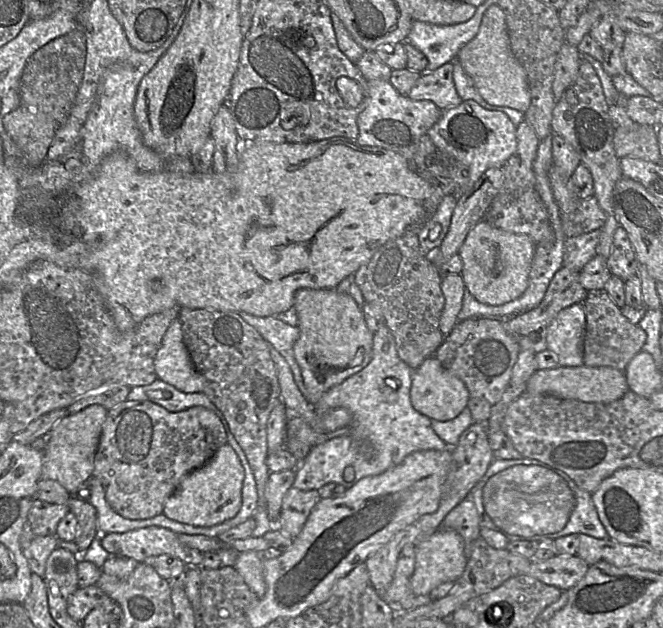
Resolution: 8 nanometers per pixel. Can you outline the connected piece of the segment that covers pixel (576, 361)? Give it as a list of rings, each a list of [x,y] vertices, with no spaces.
[[[581,303],[562,309],[547,328],[547,350],[558,357],[558,366],[583,365],[586,316]]]

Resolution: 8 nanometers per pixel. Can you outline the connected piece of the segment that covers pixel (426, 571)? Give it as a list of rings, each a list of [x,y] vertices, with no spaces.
[[[438,529],[415,545],[415,570],[410,579],[414,596],[428,595],[444,582],[456,582],[467,565],[463,538],[453,529]]]

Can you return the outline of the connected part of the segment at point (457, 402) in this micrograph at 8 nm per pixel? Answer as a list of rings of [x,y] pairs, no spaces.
[[[433,356],[426,358],[411,376],[410,401],[412,407],[432,421],[448,421],[458,416],[466,407],[470,395],[465,384],[442,367]]]

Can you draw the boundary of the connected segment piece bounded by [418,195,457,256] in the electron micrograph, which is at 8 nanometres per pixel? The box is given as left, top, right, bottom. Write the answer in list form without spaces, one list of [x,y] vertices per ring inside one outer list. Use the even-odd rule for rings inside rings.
[[[444,195],[435,214],[418,234],[420,252],[424,256],[432,249],[440,246],[447,234],[447,229],[449,229],[456,204],[456,197]]]

